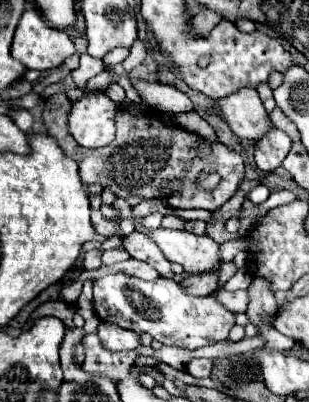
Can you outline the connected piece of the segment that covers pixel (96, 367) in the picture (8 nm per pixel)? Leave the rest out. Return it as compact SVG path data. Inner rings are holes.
M87 334L83 338L85 360L83 370L91 370L91 374L107 374L113 382L129 376L129 368L135 364L133 352L111 352L107 350L97 334Z

